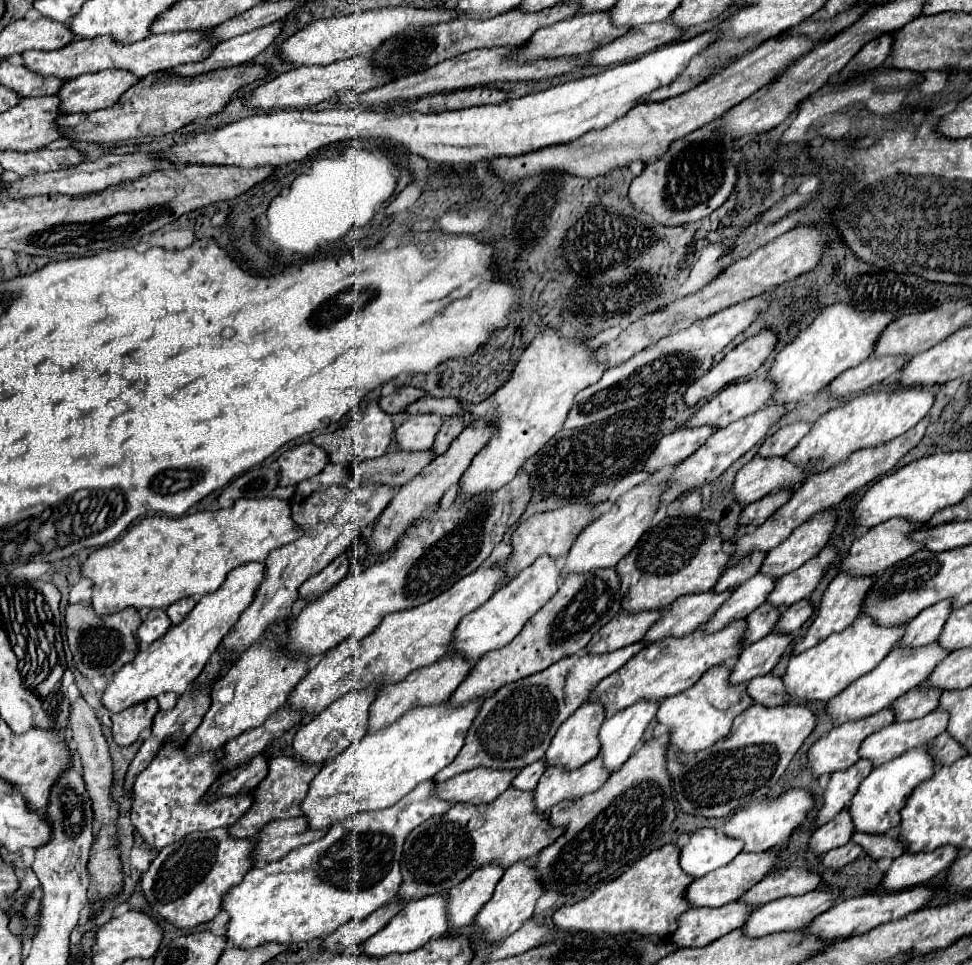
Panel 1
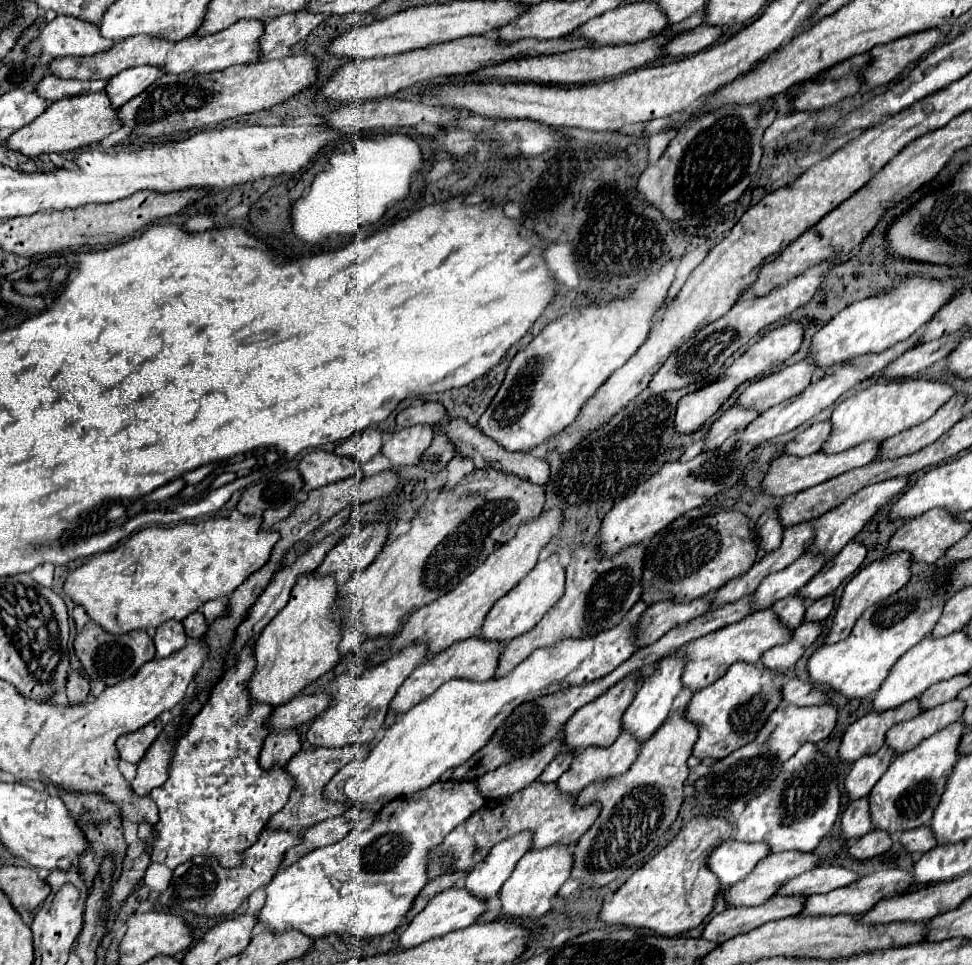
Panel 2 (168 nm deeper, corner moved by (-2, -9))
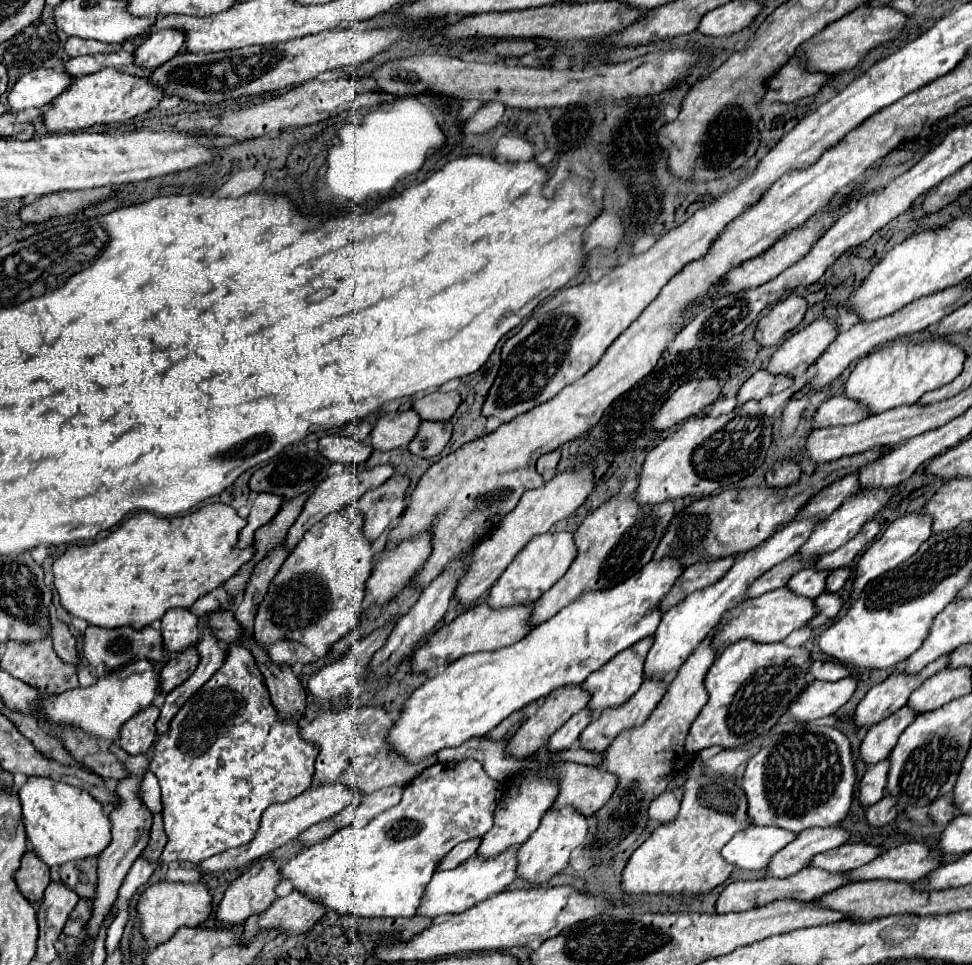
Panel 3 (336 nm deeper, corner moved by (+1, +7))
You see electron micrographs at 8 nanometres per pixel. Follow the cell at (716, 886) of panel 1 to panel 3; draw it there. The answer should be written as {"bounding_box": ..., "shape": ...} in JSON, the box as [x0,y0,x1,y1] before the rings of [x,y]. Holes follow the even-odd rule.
{"bounding_box":[766,826,850,878],"shape":[[[842,826],[832,828],[808,828],[798,834],[794,842],[790,842],[786,848],[782,848],[772,862],[766,868],[768,876],[786,878],[810,864],[810,860],[826,850],[834,850],[848,842],[850,832]]]}

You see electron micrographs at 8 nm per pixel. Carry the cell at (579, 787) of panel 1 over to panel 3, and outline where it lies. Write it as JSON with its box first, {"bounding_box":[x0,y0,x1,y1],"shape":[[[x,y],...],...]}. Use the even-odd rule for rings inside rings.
{"bounding_box":[580,680,668,752],"shape":[[[644,680],[640,690],[624,702],[624,706],[606,708],[598,718],[592,720],[580,734],[580,746],[594,752],[604,752],[610,742],[628,728],[640,726],[648,714],[662,700],[668,684],[656,684],[656,680]]]}

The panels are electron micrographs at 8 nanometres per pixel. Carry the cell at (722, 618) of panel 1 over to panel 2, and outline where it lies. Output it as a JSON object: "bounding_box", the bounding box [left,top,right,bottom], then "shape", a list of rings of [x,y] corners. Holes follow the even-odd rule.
{"bounding_box":[751,556,825,612],"shape":[[[801,556],[799,560],[795,560],[791,566],[787,566],[781,572],[775,572],[771,576],[767,576],[759,588],[753,592],[751,596],[751,606],[755,612],[767,610],[771,608],[777,600],[781,600],[783,596],[795,594],[803,584],[807,584],[807,580],[811,580],[821,568],[825,566],[825,560],[819,556]]]}

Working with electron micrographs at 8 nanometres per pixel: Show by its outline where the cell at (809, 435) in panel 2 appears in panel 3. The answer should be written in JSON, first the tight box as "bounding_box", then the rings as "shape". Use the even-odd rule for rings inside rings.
{"bounding_box":[814,394,870,428],"shape":[[[840,394],[840,396],[832,396],[818,408],[818,412],[814,414],[814,428],[854,424],[868,416],[870,412],[864,412],[864,408],[856,404],[856,400],[848,400],[844,394]]]}

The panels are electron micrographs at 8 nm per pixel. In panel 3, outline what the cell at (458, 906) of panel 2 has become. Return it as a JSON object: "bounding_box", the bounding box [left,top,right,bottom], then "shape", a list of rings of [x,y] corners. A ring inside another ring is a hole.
{"bounding_box":[418,846,520,918],"shape":[[[520,846],[506,848],[504,852],[500,852],[498,856],[492,856],[492,858],[472,856],[454,870],[436,872],[432,876],[432,882],[426,888],[418,914],[432,916],[432,918],[442,916],[442,914],[458,914],[458,912],[472,908],[474,904],[482,902],[484,898],[490,898],[490,896],[506,890],[506,886],[516,880],[516,848],[520,848]]]}

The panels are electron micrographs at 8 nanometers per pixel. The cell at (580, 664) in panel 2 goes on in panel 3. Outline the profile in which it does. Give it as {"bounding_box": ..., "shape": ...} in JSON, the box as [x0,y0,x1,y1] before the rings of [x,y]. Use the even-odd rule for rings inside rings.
{"bounding_box":[388,558,684,762],"shape":[[[674,558],[648,562],[630,580],[610,590],[584,592],[520,642],[450,662],[404,702],[400,720],[390,730],[388,742],[408,762],[420,762],[442,748],[460,746],[474,736],[486,736],[512,712],[562,686],[582,684],[588,674],[604,666],[618,652],[656,632],[662,620],[660,602],[682,572],[684,568]]]}

